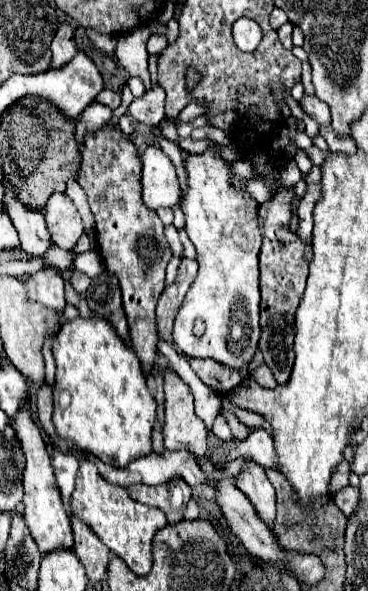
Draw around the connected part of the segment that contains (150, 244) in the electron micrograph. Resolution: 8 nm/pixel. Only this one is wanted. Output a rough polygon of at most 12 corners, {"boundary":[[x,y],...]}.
{"boundary":[[118,125],[86,133],[76,181],[118,277],[134,351],[156,357],[172,251]]}

